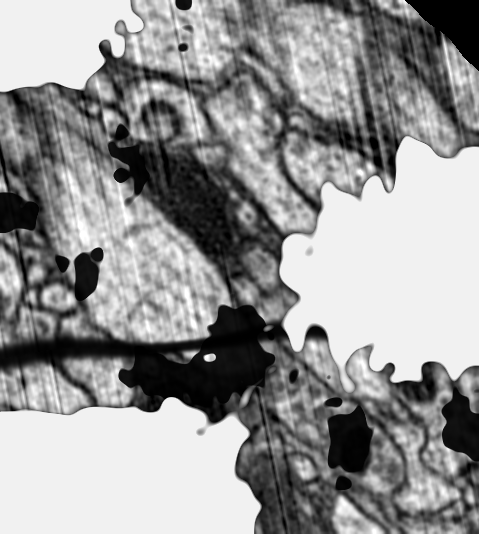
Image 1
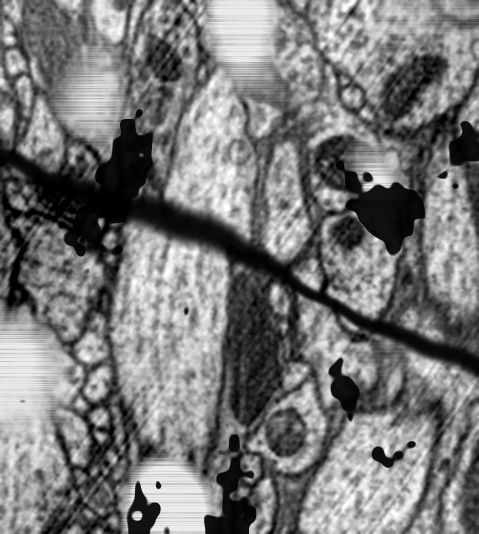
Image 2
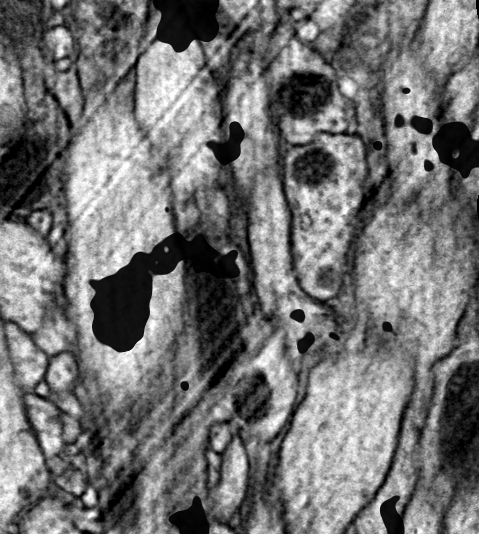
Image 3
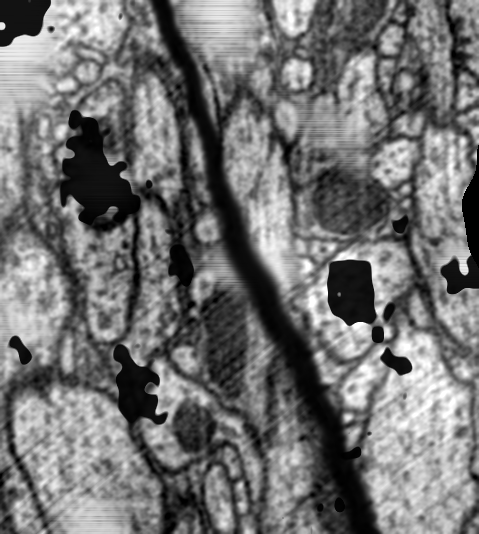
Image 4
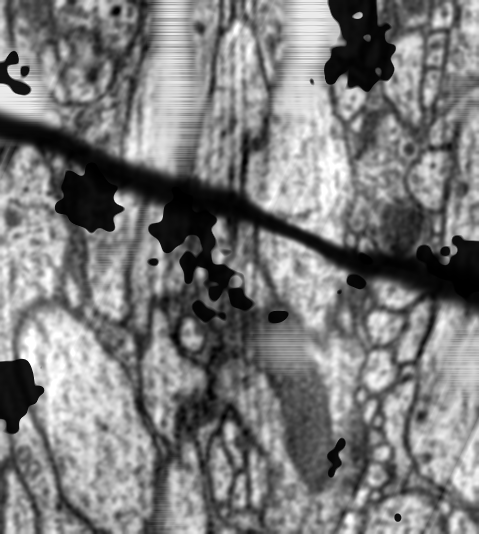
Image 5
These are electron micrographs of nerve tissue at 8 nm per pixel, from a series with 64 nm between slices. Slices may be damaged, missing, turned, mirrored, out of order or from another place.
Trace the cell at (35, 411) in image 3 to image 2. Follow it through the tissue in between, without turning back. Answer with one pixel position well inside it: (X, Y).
(76, 432)

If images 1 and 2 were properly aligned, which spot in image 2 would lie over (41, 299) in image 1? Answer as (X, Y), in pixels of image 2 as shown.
(85, 395)

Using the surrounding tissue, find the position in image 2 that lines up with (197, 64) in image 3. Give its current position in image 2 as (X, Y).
(238, 128)

